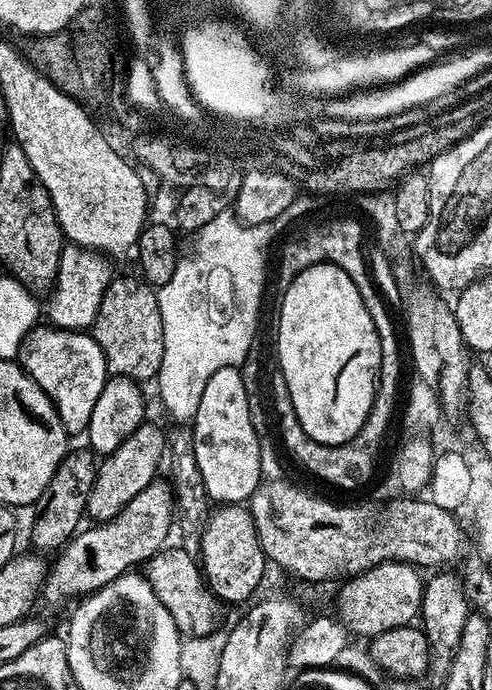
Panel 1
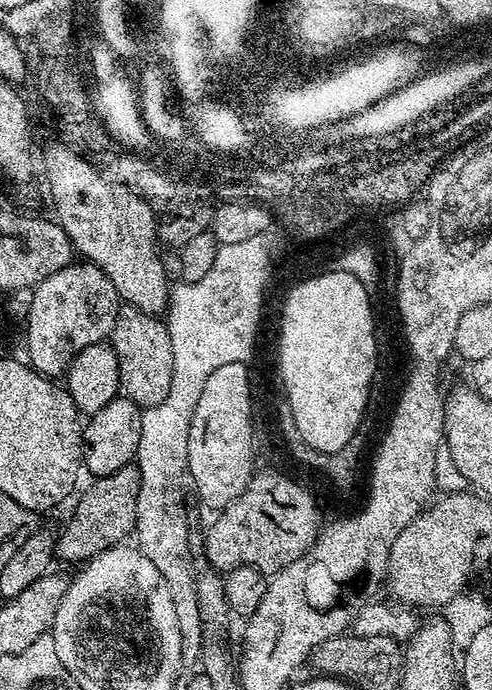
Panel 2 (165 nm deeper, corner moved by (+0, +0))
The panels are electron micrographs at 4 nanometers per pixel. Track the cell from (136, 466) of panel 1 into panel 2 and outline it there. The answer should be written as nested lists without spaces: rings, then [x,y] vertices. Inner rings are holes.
[[[135,463],[114,470],[114,474],[97,476],[93,484],[80,496],[72,517],[56,538],[56,556],[68,564],[79,565],[108,548],[117,547],[133,535],[138,510],[138,490],[140,489],[140,470]]]

